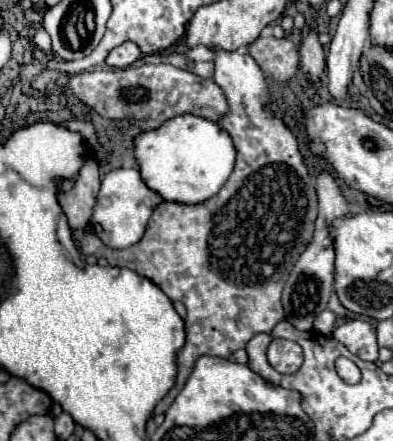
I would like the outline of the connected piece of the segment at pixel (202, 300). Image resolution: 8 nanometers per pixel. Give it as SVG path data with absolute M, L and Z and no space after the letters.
M215 50L215 52L217 52L217 60L215 60L213 80L223 88L229 100L229 114L223 116L217 124L231 134L233 144L237 148L237 164L229 180L225 182L225 186L211 200L197 206L161 202L153 210L143 238L133 246L113 250L105 246L93 232L87 232L79 242L83 254L93 254L97 258L103 254L111 266L119 266L119 268L125 266L149 278L171 300L181 300L185 308L189 308L187 322L185 322L187 342L177 354L177 364L179 364L177 384L155 406L155 414L165 412L173 404L177 390L185 386L185 378L189 376L189 370L193 370L193 362L197 362L199 356L207 354L207 356L229 358L235 350L245 348L255 334L259 332L269 334L269 330L273 330L273 326L285 318L281 306L281 292L285 286L285 278L289 276L291 268L295 266L301 252L305 250L313 234L313 222L317 218L317 194L315 194L313 178L309 176L303 164L303 156L297 148L295 136L283 124L283 120L277 118L273 110L269 110L271 96L269 96L265 74L257 66L257 62L247 54L225 52L225 50Z

